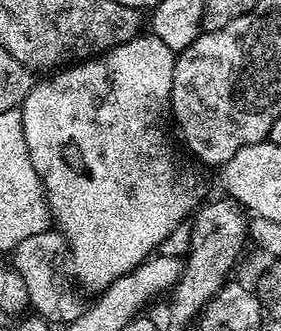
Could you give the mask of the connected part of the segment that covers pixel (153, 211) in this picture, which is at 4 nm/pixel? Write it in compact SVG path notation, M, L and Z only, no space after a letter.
M142 32L127 44L119 44L115 48L111 48L106 54L99 54L80 64L58 69L56 72L42 77L45 78L42 82L41 79L34 81L31 92L25 98L25 103L19 108L23 120L23 136L27 140L27 152L31 156L31 164L35 164L35 172L41 177L52 225L65 237L67 254L71 259L71 270L75 278L75 273L77 273L76 281L83 282L87 287L95 289L95 292L107 289L111 283L119 280L119 276L132 274L137 265L158 249L156 246L160 242L167 241L184 222L186 225L187 219L202 205L203 199L206 197L206 195L204 196L205 186L201 183L200 176L197 175L196 168L198 169L198 167L196 165L188 166L177 155L176 148L169 143L168 134L169 130L171 134L171 122L167 115L171 110L169 101L171 100L176 63L174 50L167 48L167 44L163 44L163 40L156 38L153 33Z

